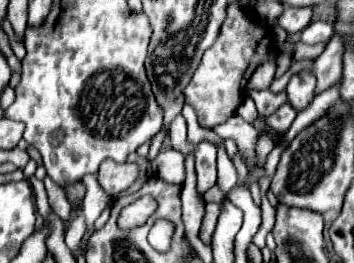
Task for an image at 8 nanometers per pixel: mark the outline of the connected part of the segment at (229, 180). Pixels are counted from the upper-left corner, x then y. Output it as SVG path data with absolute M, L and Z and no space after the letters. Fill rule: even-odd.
M224 146L217 147L217 172L217 185L224 193L220 209L224 209L228 194L238 179L237 171Z

